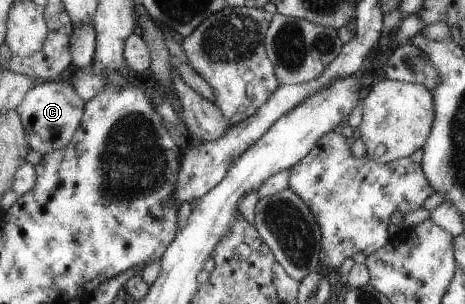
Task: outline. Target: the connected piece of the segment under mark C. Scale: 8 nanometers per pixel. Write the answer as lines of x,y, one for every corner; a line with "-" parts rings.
73,77
58,82
38,82
28,90
23,102
16,108
27,126
28,143
43,156
65,148
81,126
87,102
77,92
72,80

